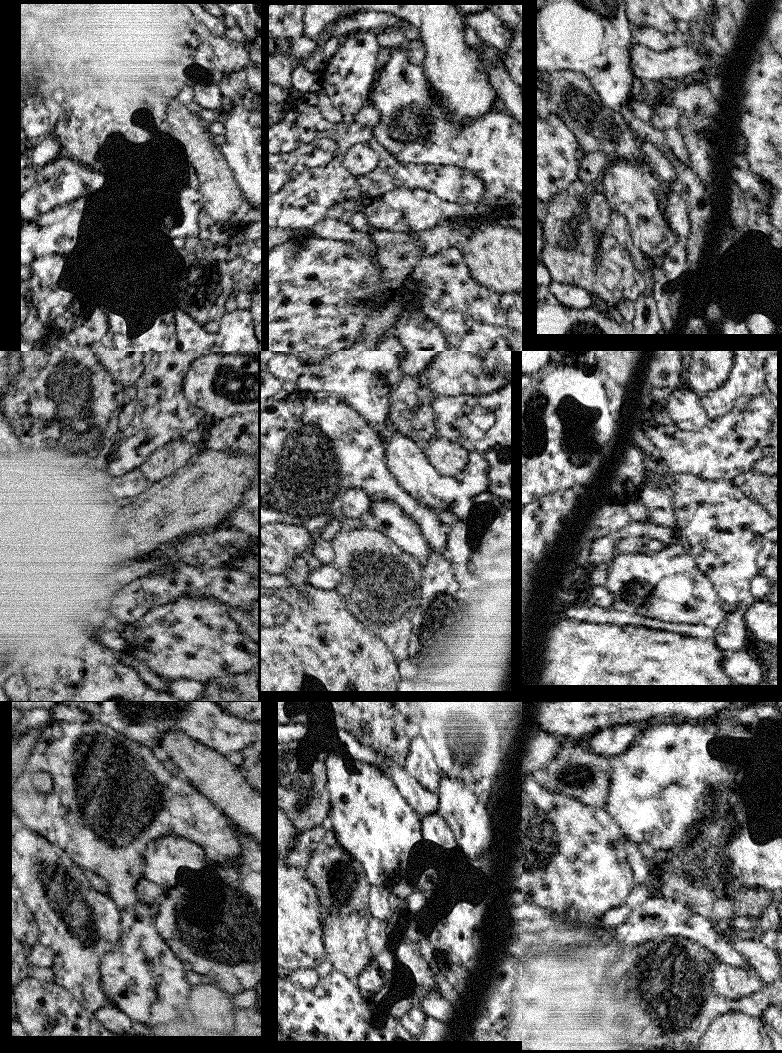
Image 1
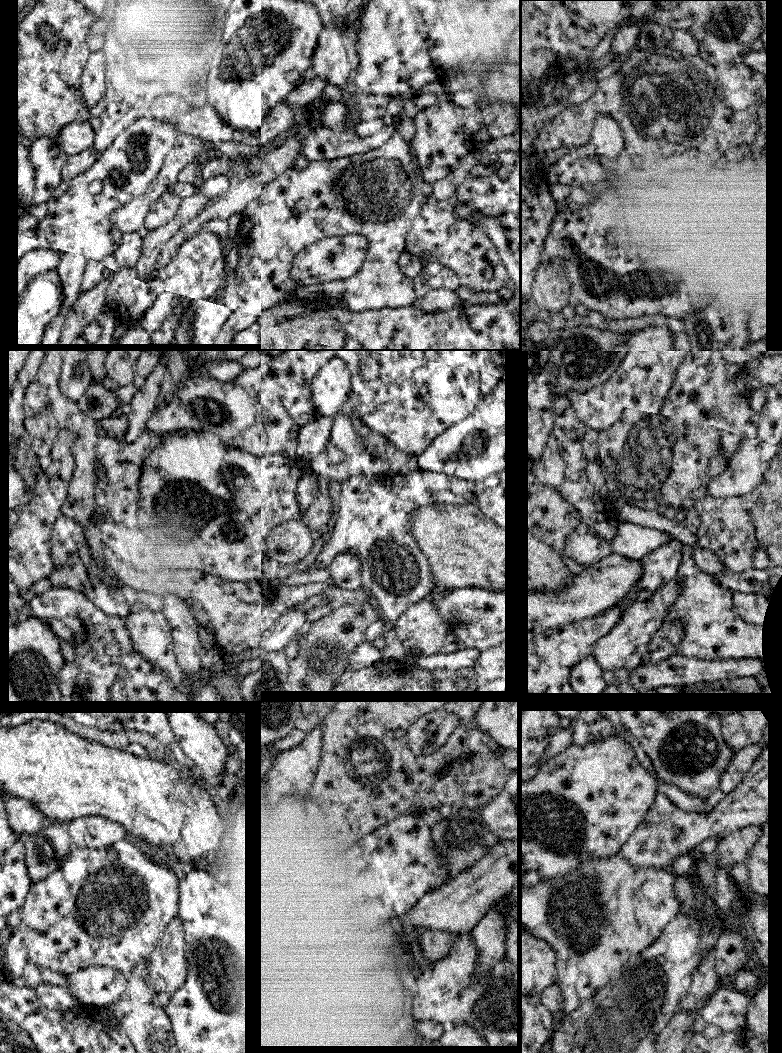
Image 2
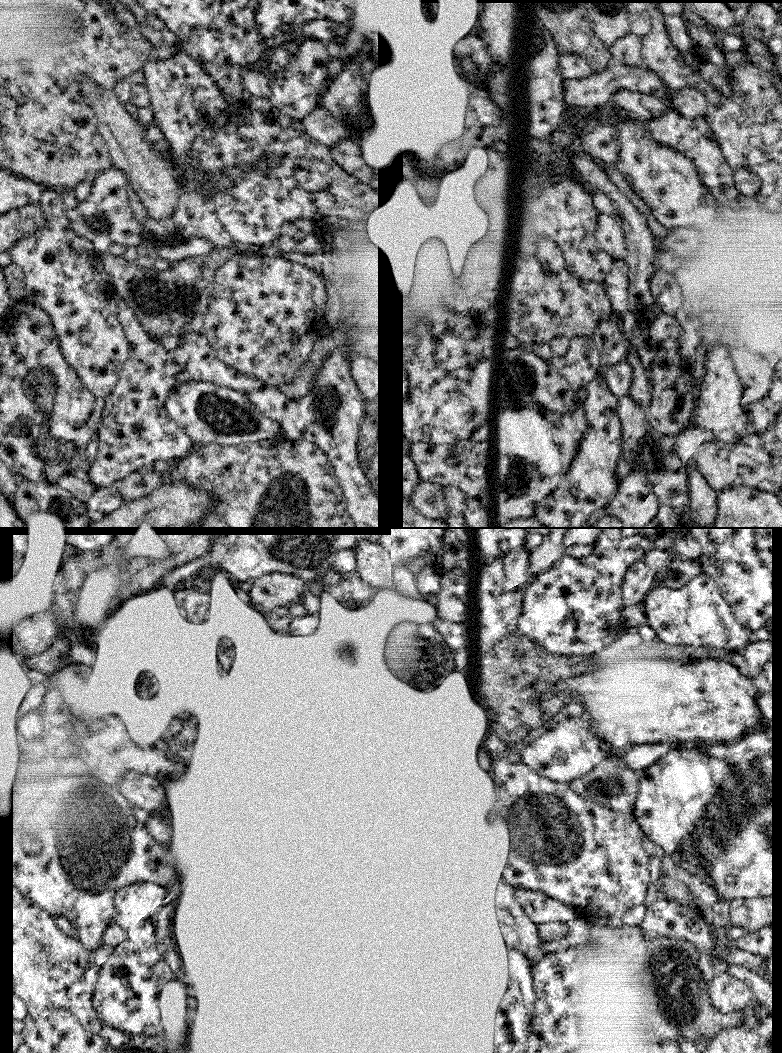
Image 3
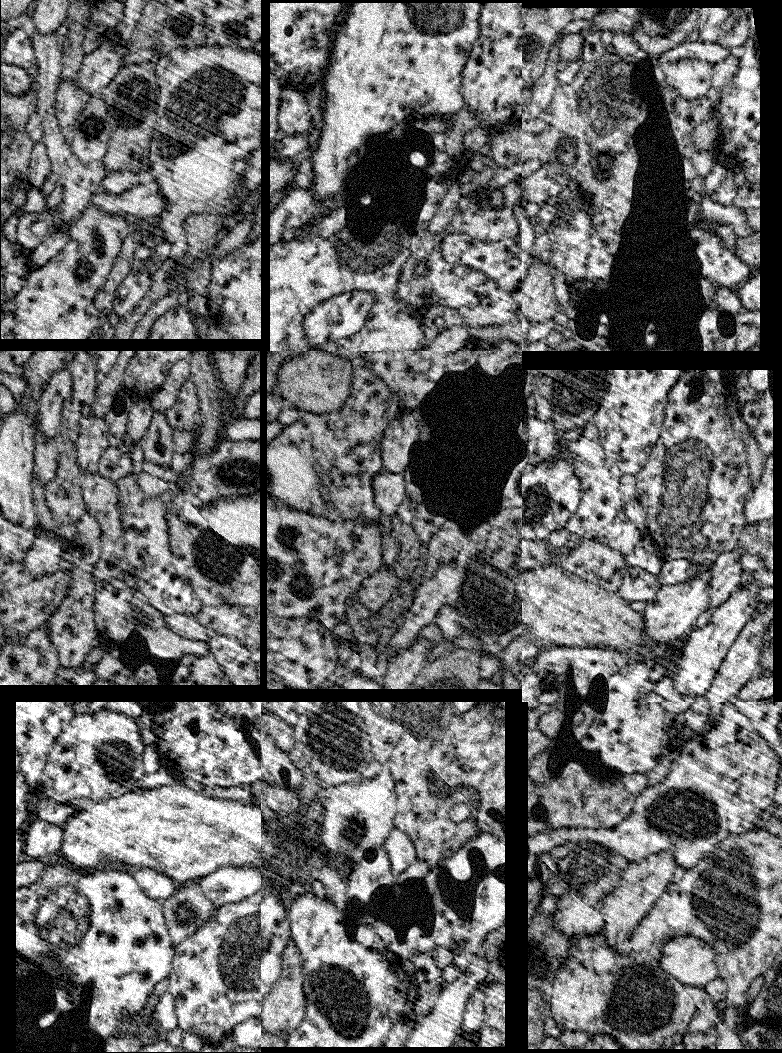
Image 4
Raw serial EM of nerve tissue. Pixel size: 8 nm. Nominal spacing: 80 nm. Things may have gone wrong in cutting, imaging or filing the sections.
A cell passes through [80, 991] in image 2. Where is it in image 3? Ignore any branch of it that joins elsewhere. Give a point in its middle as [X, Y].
[542, 908]

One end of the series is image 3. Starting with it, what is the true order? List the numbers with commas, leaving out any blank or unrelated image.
3, 1, 4, 2

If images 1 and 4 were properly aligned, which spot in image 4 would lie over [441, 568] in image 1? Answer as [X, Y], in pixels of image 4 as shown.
[360, 673]

